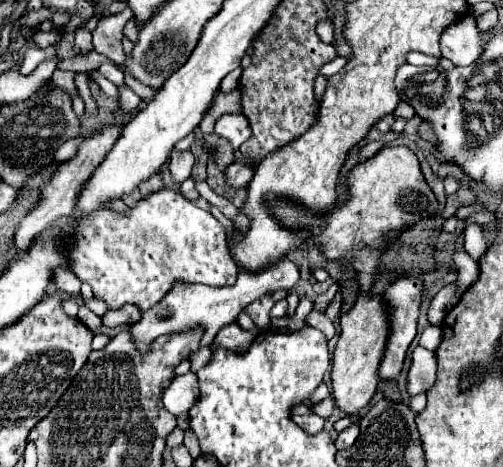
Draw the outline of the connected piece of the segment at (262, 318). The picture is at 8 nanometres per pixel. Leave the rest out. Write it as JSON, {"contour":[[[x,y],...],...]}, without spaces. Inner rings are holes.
{"contour":[[[263,296],[263,298],[255,300],[255,302],[251,302],[249,306],[245,306],[243,312],[249,314],[249,316],[257,322],[257,326],[259,326],[261,330],[267,330],[267,328],[269,328],[269,322],[271,322],[269,310],[271,310],[271,306],[273,306],[277,300],[279,300],[279,298],[275,298],[275,296]]]}

